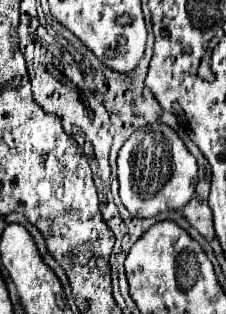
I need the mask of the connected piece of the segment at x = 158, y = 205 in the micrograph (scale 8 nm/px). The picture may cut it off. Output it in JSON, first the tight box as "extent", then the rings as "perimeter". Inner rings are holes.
{"extent":[119,123,197,219],"perimeter":[[[163,123],[145,125],[131,135],[119,151],[119,195],[127,211],[139,219],[155,217],[161,211],[181,211],[195,195],[197,161],[183,141]]]}

